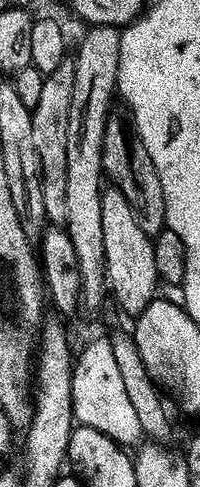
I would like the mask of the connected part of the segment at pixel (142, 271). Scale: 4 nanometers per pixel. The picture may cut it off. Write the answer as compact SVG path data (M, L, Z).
M107 188L102 194L102 230L104 231L104 259L108 289L114 292L118 305L126 313L137 315L156 300L158 289L158 257L154 245L138 222L135 206L124 199L120 190Z

